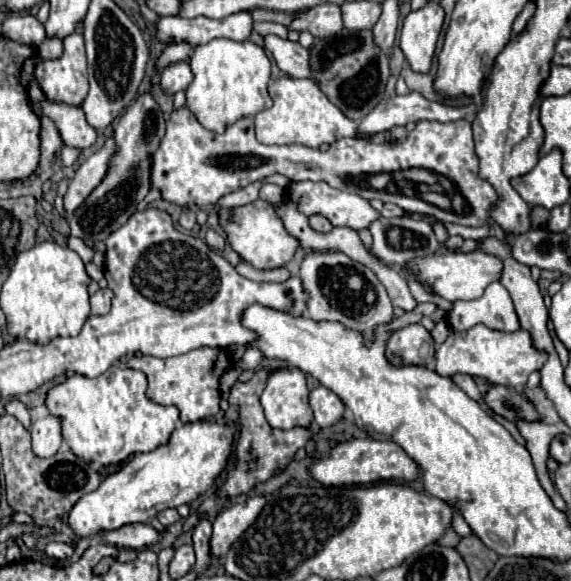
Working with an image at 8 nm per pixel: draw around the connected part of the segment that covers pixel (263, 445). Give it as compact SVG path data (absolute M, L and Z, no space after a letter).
M258 367L250 381L246 381L246 383L236 381L236 385L230 391L228 403L238 407L240 431L236 435L236 445L234 445L234 451L232 451L236 463L234 463L234 467L230 467L226 471L224 481L218 485L218 489L216 489L218 497L228 497L230 499L230 497L238 497L238 495L248 495L256 485L266 483L268 479L280 475L282 471L286 471L286 467L294 459L296 451L300 447L304 447L306 441L312 437L312 429L294 427L290 431L278 431L278 429L272 429L268 425L268 421L262 413L262 407L260 407L260 393L264 391L266 381L272 375L272 371L274 369Z

